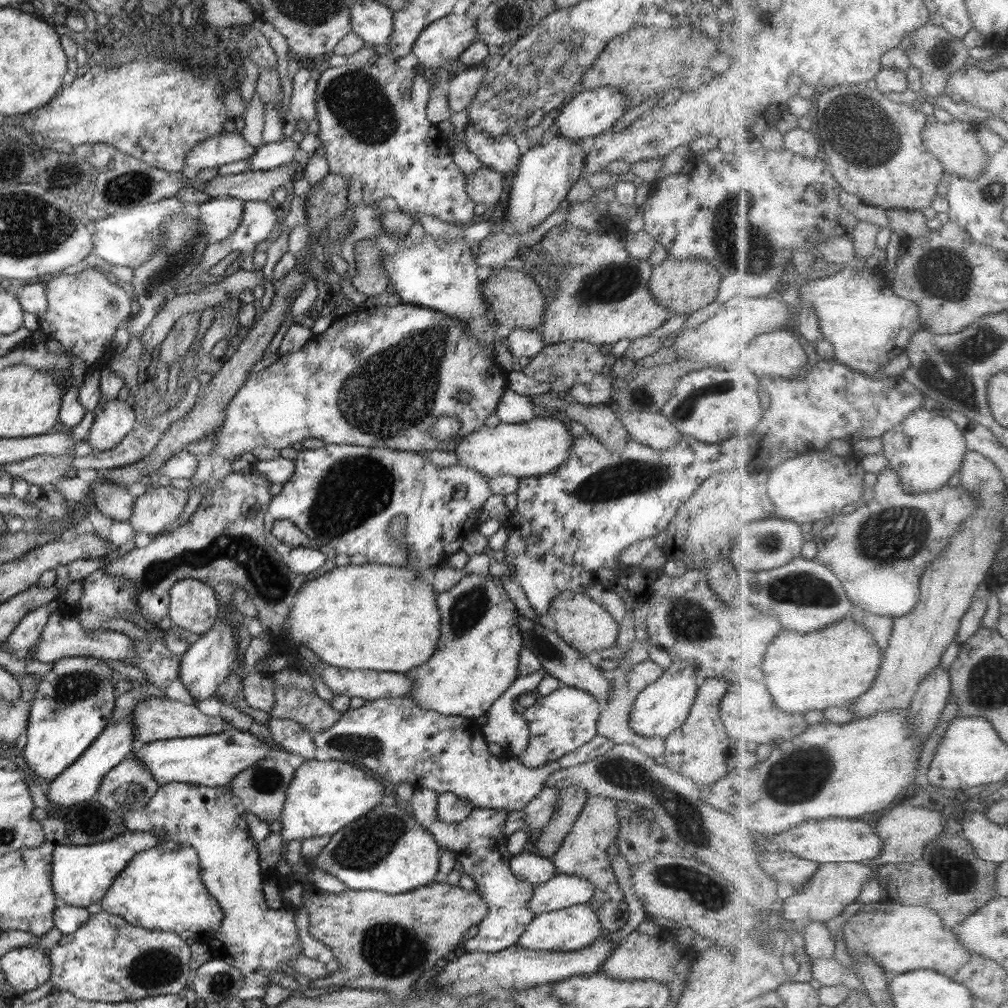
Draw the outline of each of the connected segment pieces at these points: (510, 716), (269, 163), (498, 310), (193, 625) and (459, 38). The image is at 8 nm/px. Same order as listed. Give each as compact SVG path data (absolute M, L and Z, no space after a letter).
M540 668L528 676L516 677L510 688L492 703L485 714L487 722L483 727L483 735L488 743L500 744L502 750L513 752L515 757L526 750L529 745L528 724L523 715L516 713L513 702L520 695L535 692L546 675L545 670Z
M285 138L280 142L264 143L261 148L257 148L248 161L253 171L270 170L290 163L294 159L294 154L299 150L298 143Z
M504 267L495 268L488 278L481 281L481 286L491 317L502 331L517 328L540 330L545 313L546 297L540 286L526 272Z
M192 578L179 580L169 590L171 627L192 633L194 638L218 625L221 606L210 585Z
M450 13L435 20L416 39L412 52L418 58L417 66L427 71L434 71L439 67L446 67L448 62L456 60L474 41L477 40L476 18L466 19L465 14Z

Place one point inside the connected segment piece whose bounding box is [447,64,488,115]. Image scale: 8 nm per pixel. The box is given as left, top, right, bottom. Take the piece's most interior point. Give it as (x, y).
(464, 85)

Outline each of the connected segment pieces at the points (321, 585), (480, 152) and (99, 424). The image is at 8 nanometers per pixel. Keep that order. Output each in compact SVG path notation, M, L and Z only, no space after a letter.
M365 564L336 566L332 570L326 572L316 578L316 580L305 580L302 588L298 589L298 596L294 602L294 607L291 608L286 624L284 624L284 634L288 634L292 638L296 646L306 646L312 650L314 655L325 664L330 664L336 668L346 668L348 670L366 670L376 672L399 672L407 673L414 667L426 663L436 652L438 646L438 637L440 636L440 613L438 613L438 605L436 605L437 594L436 590L430 584L427 573L418 569L406 570L404 567L388 566L383 564Z
M467 126L464 130L463 145L472 152L484 167L501 173L514 172L519 166L523 150L519 149L513 136L496 136L490 138L474 126Z
M122 400L103 401L88 433L86 451L113 449L134 430L134 407Z

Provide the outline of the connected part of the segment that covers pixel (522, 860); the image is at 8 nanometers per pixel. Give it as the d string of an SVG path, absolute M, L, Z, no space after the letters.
M520 853L513 855L510 860L510 869L520 880L537 885L554 878L556 868L550 858L532 853Z

